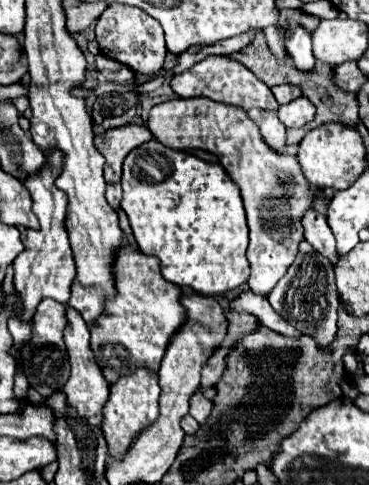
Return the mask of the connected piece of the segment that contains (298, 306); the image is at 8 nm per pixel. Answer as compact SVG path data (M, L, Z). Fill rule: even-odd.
M305 239L301 241L299 255L293 261L291 269L275 285L275 289L267 295L267 299L271 307L295 329L315 337L315 341L319 343L319 349L331 349L331 341L335 339L335 333L337 333L337 309L339 309L335 275L333 275L329 259L315 253Z

